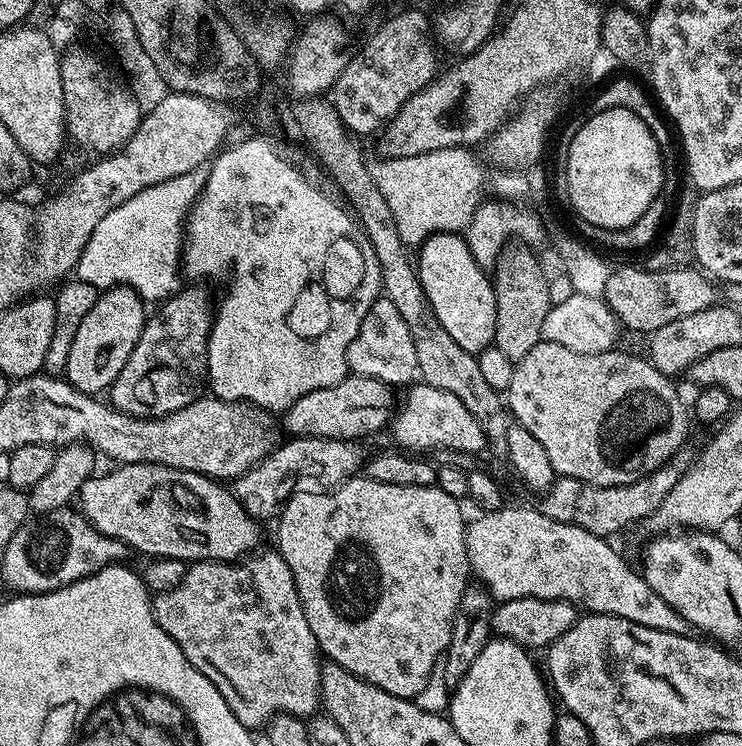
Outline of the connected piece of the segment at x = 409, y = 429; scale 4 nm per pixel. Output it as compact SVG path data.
M423 382L413 383L405 392L408 393L404 401L401 404L399 401L390 421L390 433L401 444L397 444L401 449L415 450L420 454L428 454L431 448L469 454L485 451L484 431L478 426L474 414L470 414L454 394L446 394L446 390L438 390L438 386Z

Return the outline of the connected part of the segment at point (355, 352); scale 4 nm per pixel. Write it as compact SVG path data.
M383 298L376 300L374 306L370 306L366 318L362 318L362 326L354 342L350 342L346 358L351 375L378 378L378 382L389 386L411 385L420 370L418 354L414 354L414 338L406 322L402 322L402 314L398 314L394 302Z

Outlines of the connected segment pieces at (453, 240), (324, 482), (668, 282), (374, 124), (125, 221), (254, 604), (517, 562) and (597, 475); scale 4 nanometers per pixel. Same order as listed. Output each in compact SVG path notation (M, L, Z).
M454 232L434 233L419 245L418 271L422 290L426 290L426 298L438 322L442 322L442 330L446 330L462 350L473 354L493 347L496 338L494 290L489 273L474 258L467 239Z
M298 436L277 443L270 455L262 458L253 468L246 469L234 481L234 495L257 522L279 517L285 504L296 492L318 494L330 492L339 484L352 479L361 471L366 452L354 440L331 440Z
M646 266L640 268L615 268L608 274L603 300L615 314L617 321L632 332L657 332L670 322L690 318L698 310L717 307L717 285L699 267L689 266L678 270L651 272Z
M400 12L390 17L365 42L364 49L345 63L331 90L330 102L345 128L357 137L375 137L415 92L422 91L436 79L436 52L429 17L427 20L420 12Z
M204 168L178 174L170 182L143 188L130 202L122 202L90 234L90 242L80 252L80 261L74 269L75 279L90 282L98 290L105 288L132 288L145 302L163 302L181 291L182 253L184 250L184 221L193 202L208 177Z
M279 551L259 552L249 554L239 562L221 563L219 565L220 581L217 584L189 583L187 585L187 588L189 587L188 600L175 600L177 597L172 594L152 596L152 613L158 622L158 626L162 626L162 630L166 630L166 634L170 634L170 638L174 638L174 642L178 642L178 646L182 646L182 654L186 654L186 658L190 658L190 666L194 666L194 670L202 670L202 674L206 674L206 678L210 678L210 682L214 682L214 686L218 686L218 694L222 694L222 698L226 698L226 706L230 706L230 710L234 710L234 718L238 718L238 722L242 722L242 726L246 726L249 730L263 729L277 713L312 718L317 715L318 709L321 707L320 670L322 653L314 638L314 630L310 630L310 622L306 622L306 614L302 610L302 602L298 598L294 574L290 574L290 566L286 566L286 562L281 558Z
M501 506L494 512L477 515L477 520L467 525L466 550L468 551L468 567L471 575L476 576L485 592L493 601L503 602L518 598L546 598L547 600L571 600L584 604L589 613L602 616L621 616L630 622L638 622L638 626L650 626L650 630L662 630L670 634L689 635L690 625L670 602L658 598L644 581L643 575L636 572L611 548L609 541L602 536L590 534L590 530L582 530L578 526L570 526L566 522L558 522L550 518L539 507L507 508Z
M541 340L538 346L534 346L534 350L530 350L530 354L526 354L526 358L515 361L514 378L510 378L510 386L506 393L506 407L515 423L521 424L523 428L530 430L530 434L534 434L534 438L538 438L538 443L545 448L547 456L550 457L550 466L554 466L557 476L578 478L582 482L594 486L622 486L658 470L681 451L680 447L683 446L684 439L688 436L690 412L685 401L684 404L680 401L675 386L671 384L673 381L658 371L652 361L643 355L640 355L641 357L631 356L628 352L620 351L613 350L602 354L574 354L570 350L566 350L566 346L558 346L558 342Z

